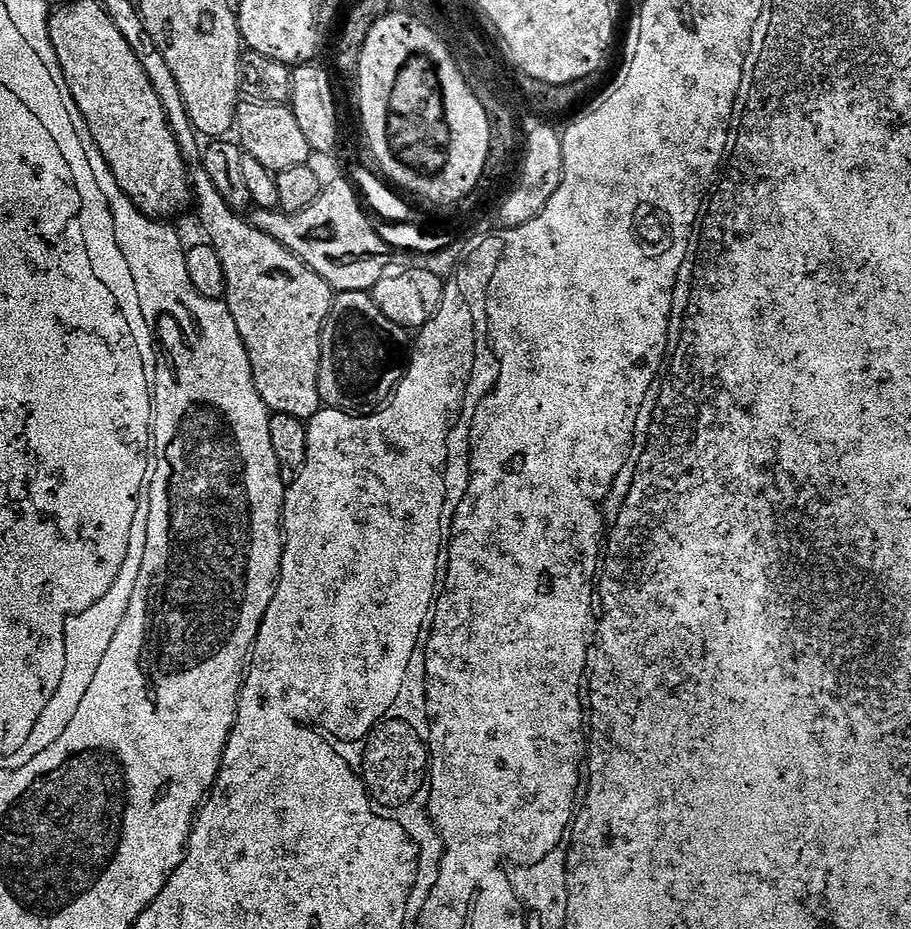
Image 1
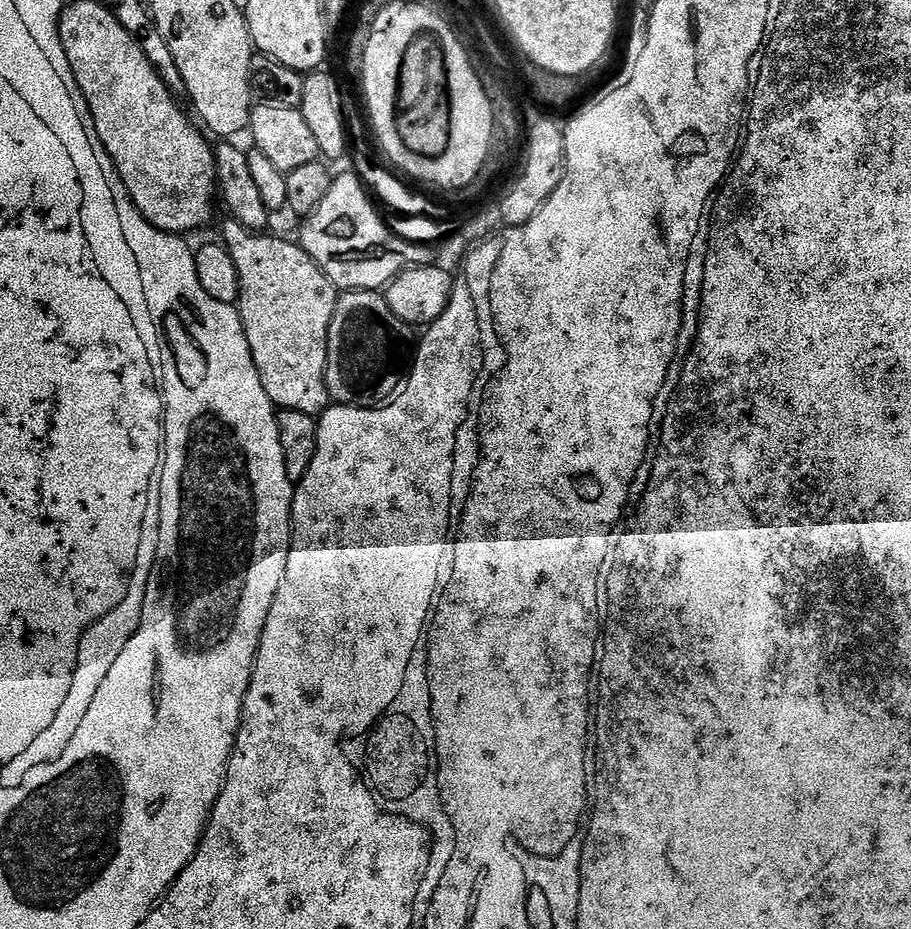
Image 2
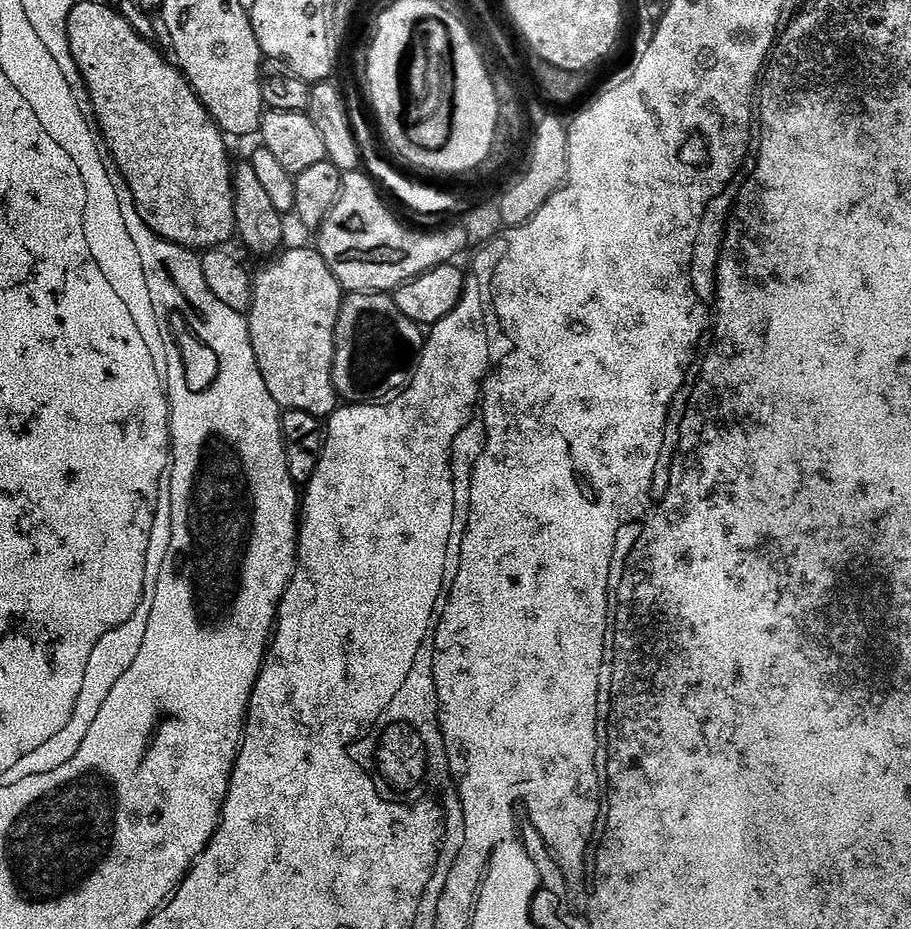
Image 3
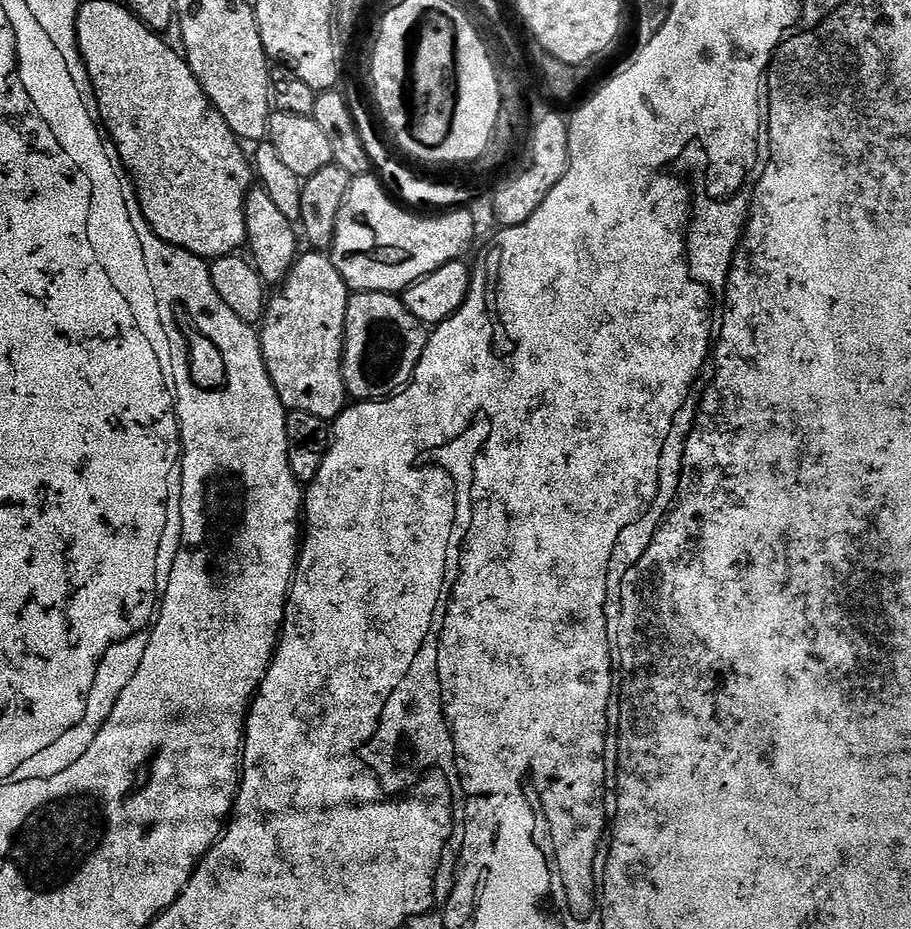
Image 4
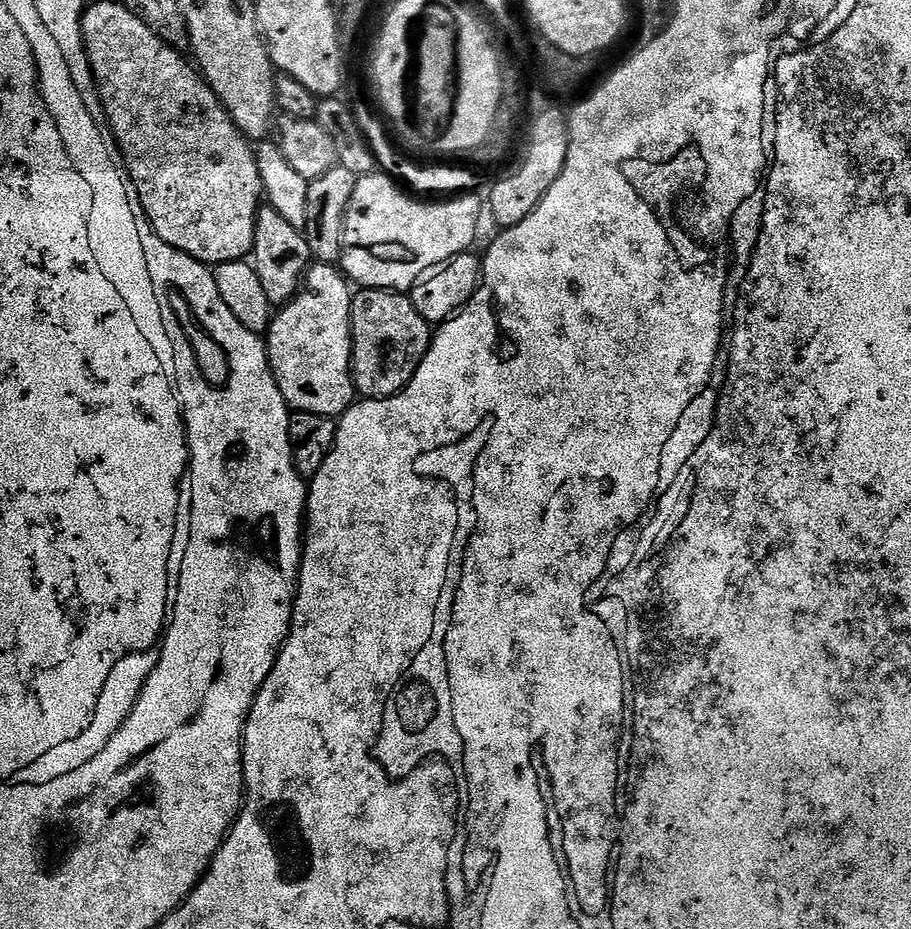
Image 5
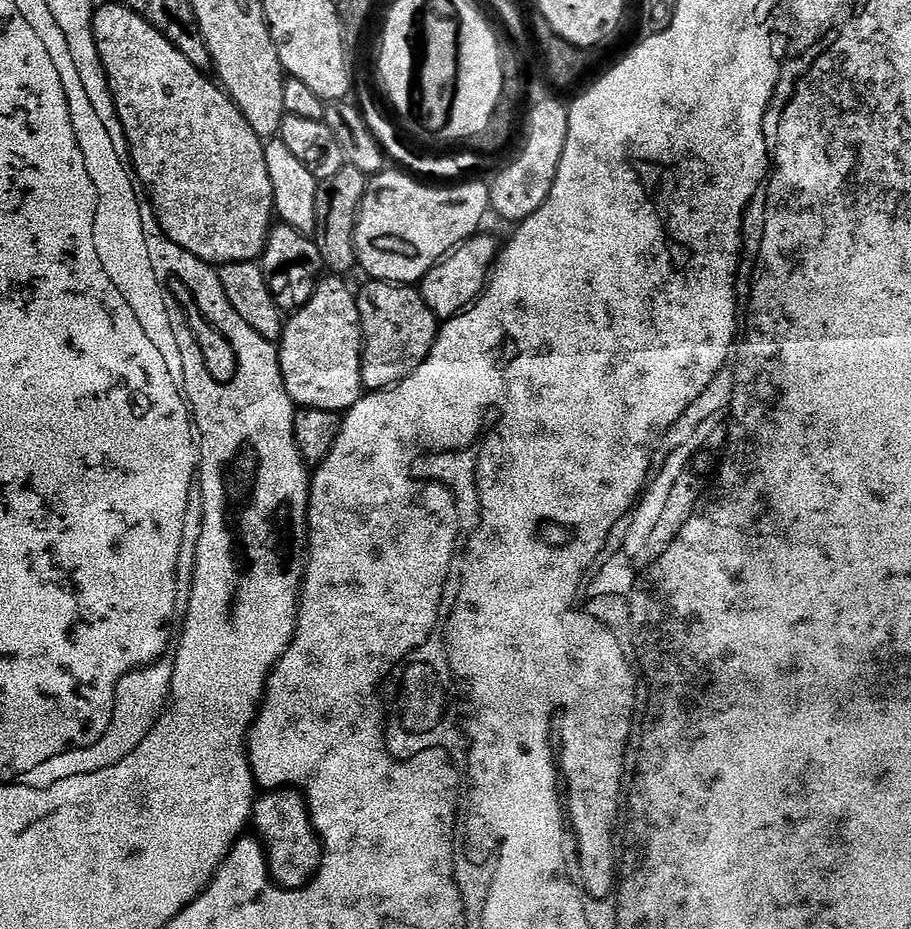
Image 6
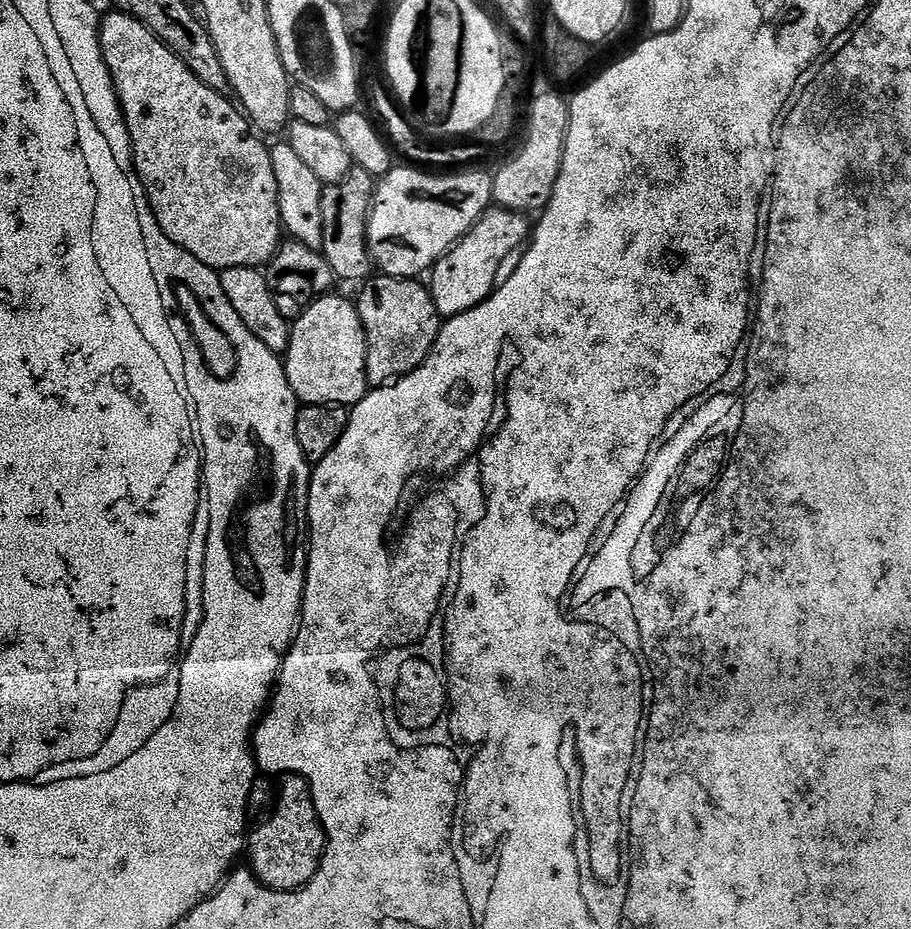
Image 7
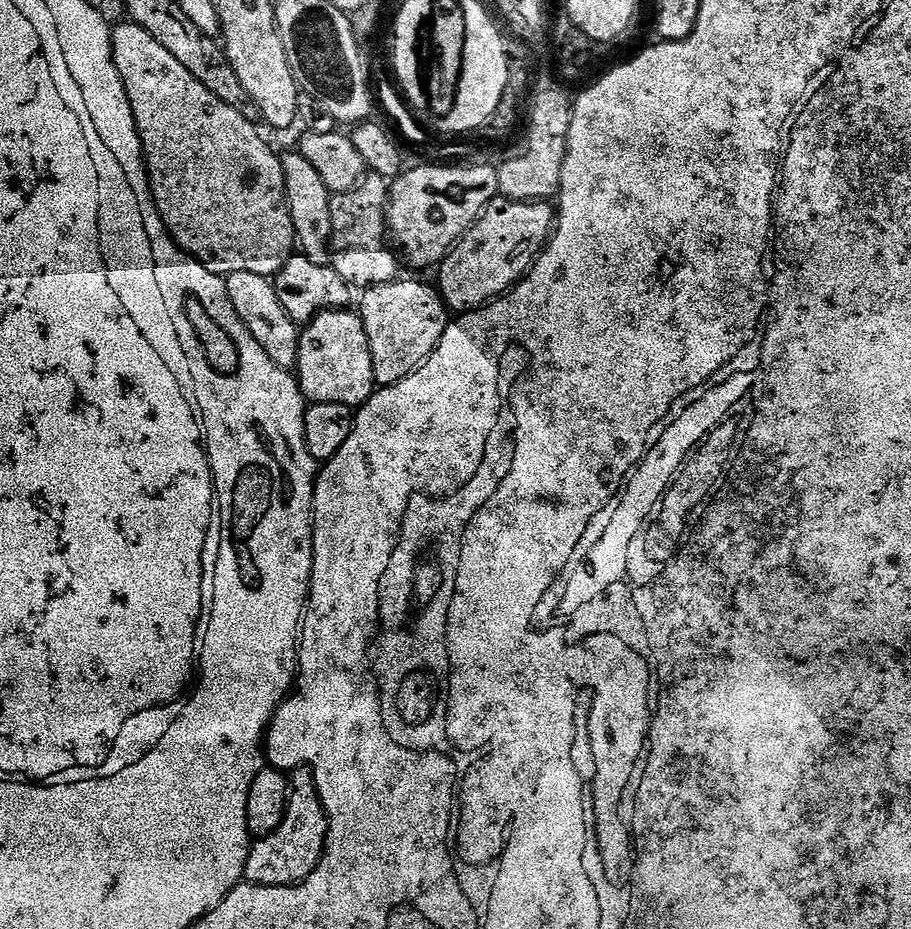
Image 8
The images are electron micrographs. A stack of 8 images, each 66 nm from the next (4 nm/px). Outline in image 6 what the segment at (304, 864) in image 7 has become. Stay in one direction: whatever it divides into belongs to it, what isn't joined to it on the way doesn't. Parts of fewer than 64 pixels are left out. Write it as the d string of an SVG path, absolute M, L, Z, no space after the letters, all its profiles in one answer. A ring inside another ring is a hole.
M288 786L273 789L265 796L265 799L262 796L253 803L252 828L264 845L269 875L280 888L304 888L320 868L323 856L308 804L299 789Z

